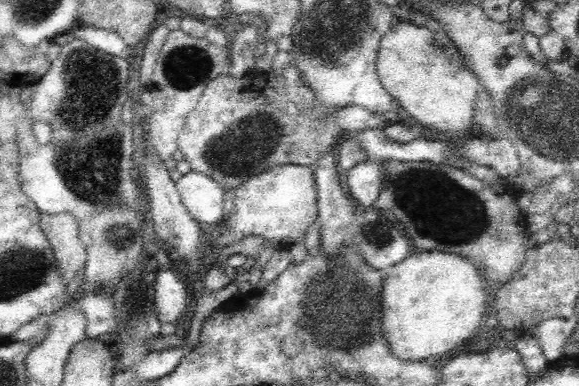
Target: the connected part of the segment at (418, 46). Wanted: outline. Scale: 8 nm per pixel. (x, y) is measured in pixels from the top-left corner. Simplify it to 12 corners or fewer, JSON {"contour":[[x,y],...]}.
{"contour":[[442,30],[381,38],[385,90],[424,128],[473,126],[481,86]]}

